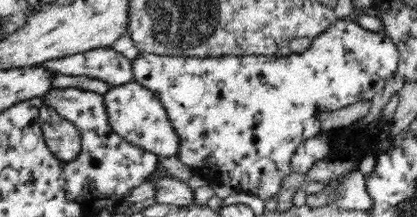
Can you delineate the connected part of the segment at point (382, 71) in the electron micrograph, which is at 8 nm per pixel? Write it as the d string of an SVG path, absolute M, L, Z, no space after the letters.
M337 19L326 31L311 40L310 47L288 57L246 55L188 58L139 53L131 61L134 81L153 91L164 104L172 130L178 134L178 155L210 184L232 186L236 192L250 193L266 201L278 194L280 184L290 175L291 157L301 145L321 133L318 113L371 100L384 82L397 71L400 57L394 42L381 31L362 28L357 22Z

